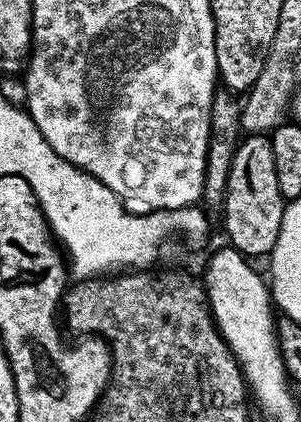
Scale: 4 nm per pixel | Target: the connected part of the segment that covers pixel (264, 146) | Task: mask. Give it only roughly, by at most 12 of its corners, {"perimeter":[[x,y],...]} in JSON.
{"perimeter":[[273,144],[235,148],[221,215],[242,254],[270,255],[285,199]]}

